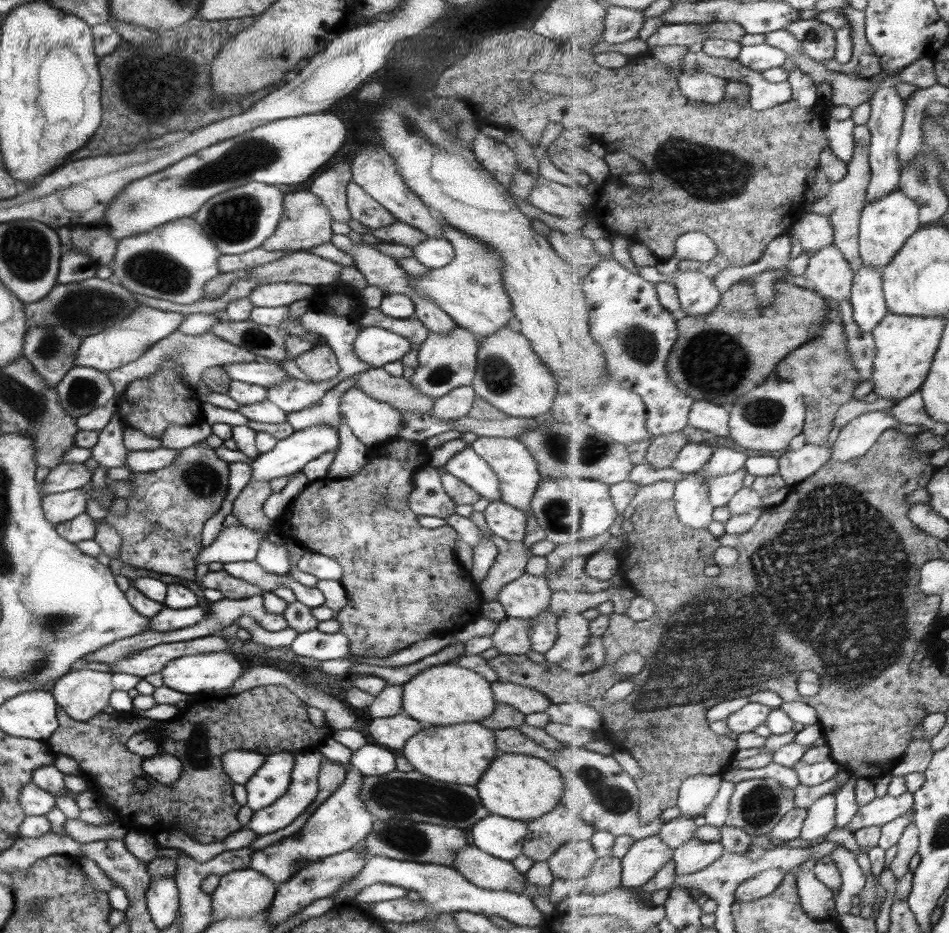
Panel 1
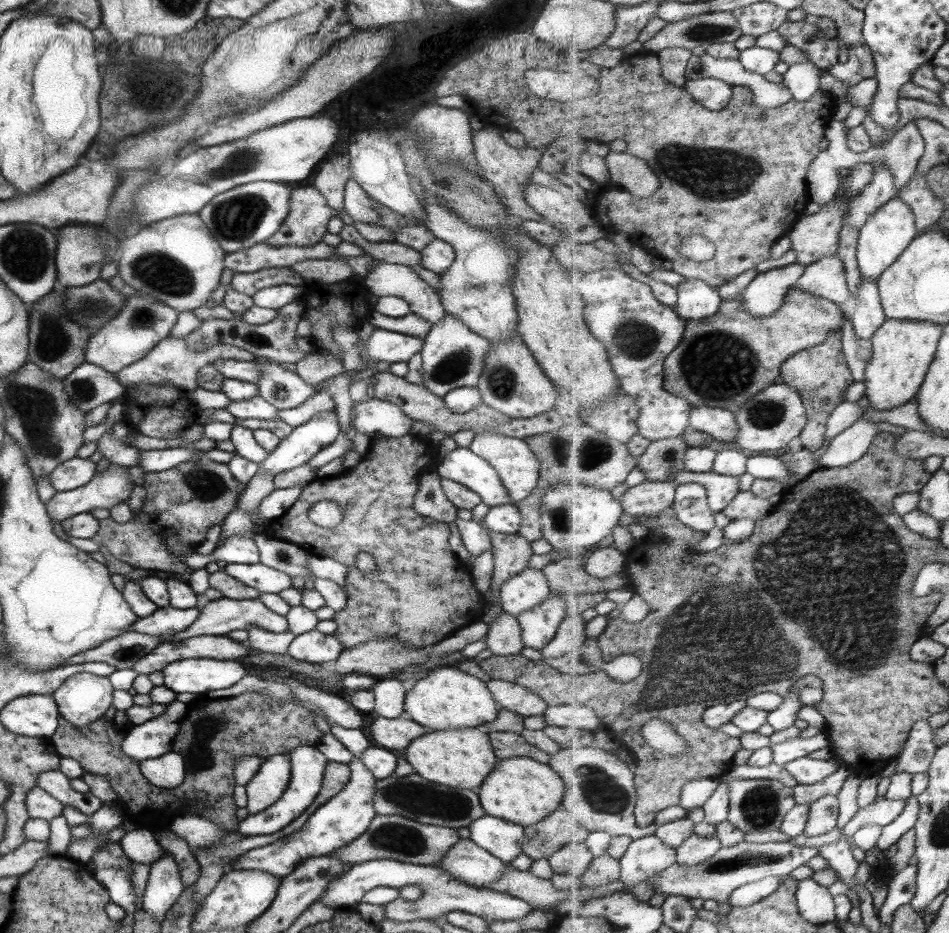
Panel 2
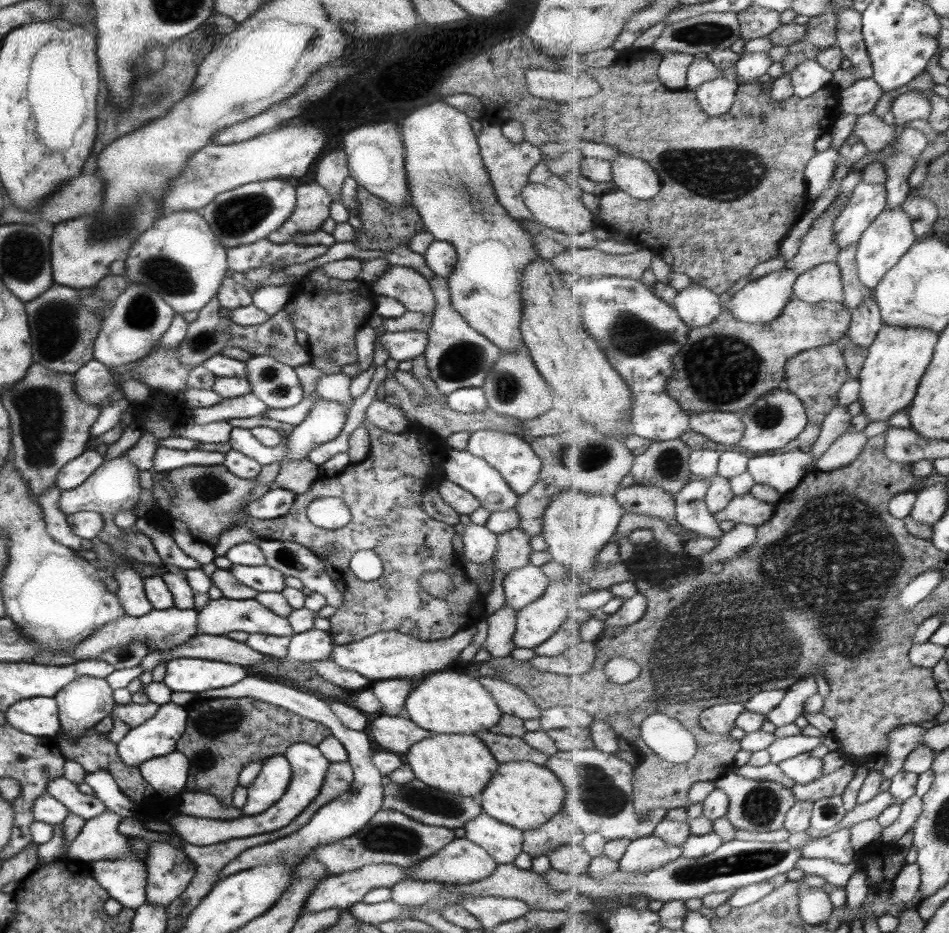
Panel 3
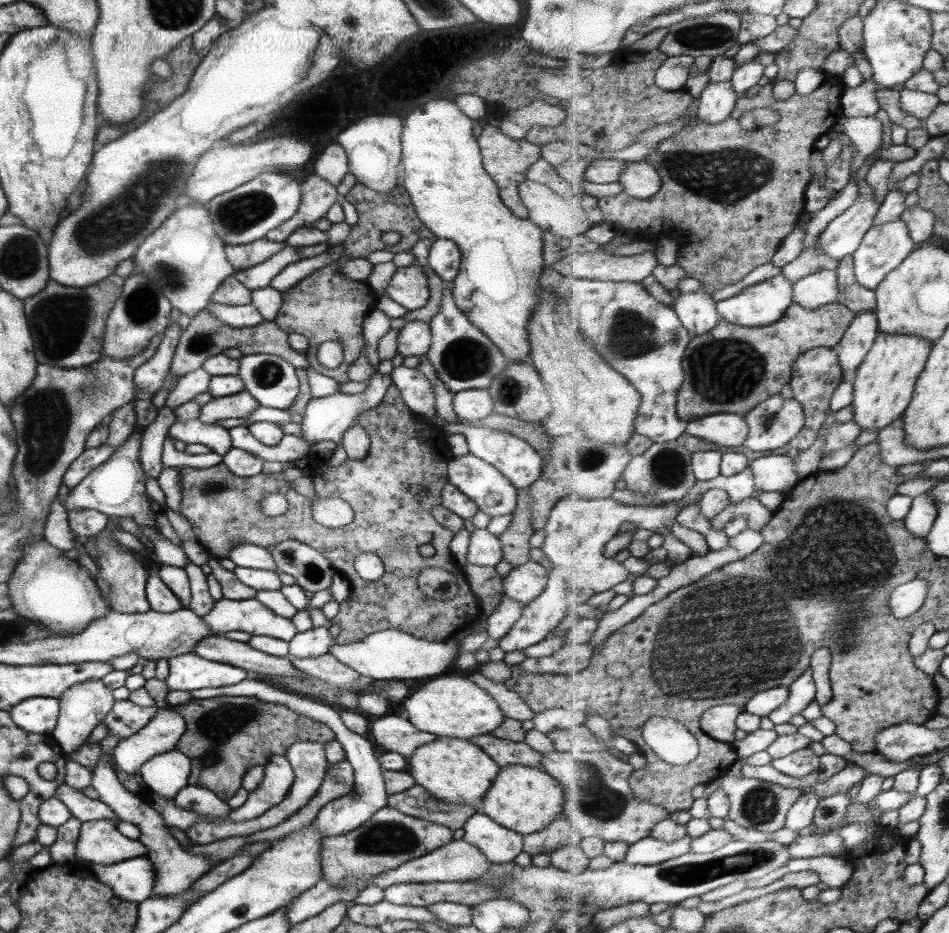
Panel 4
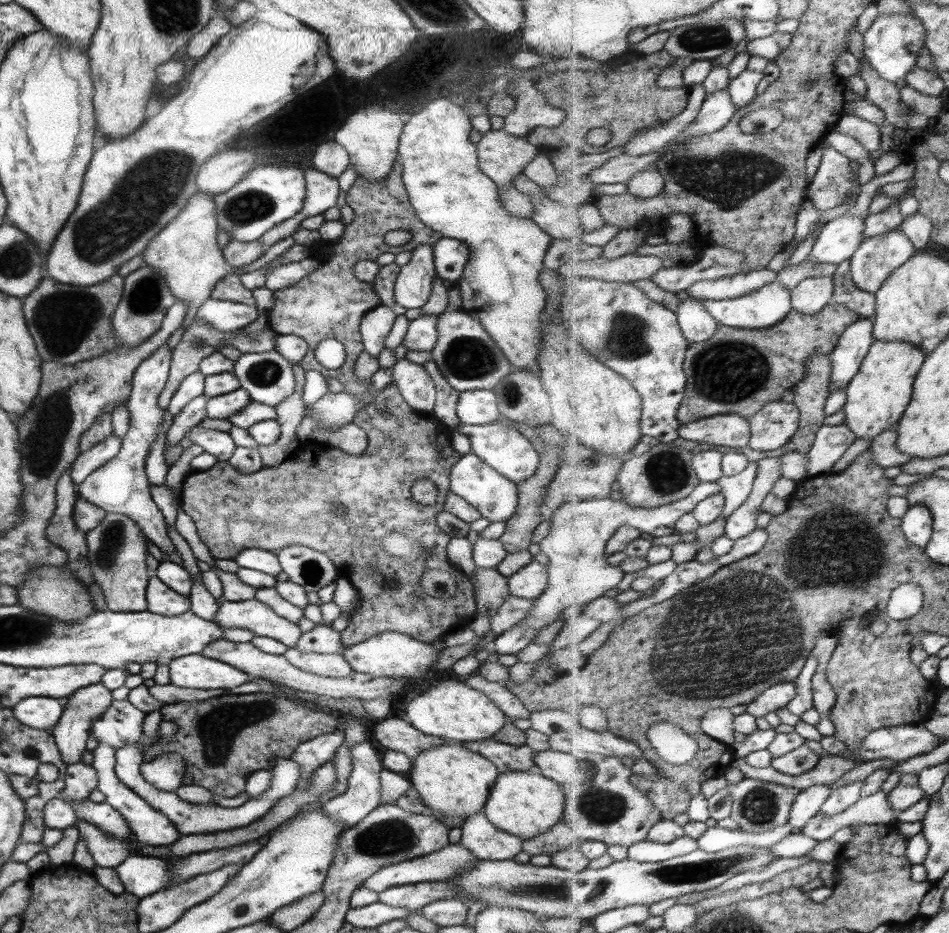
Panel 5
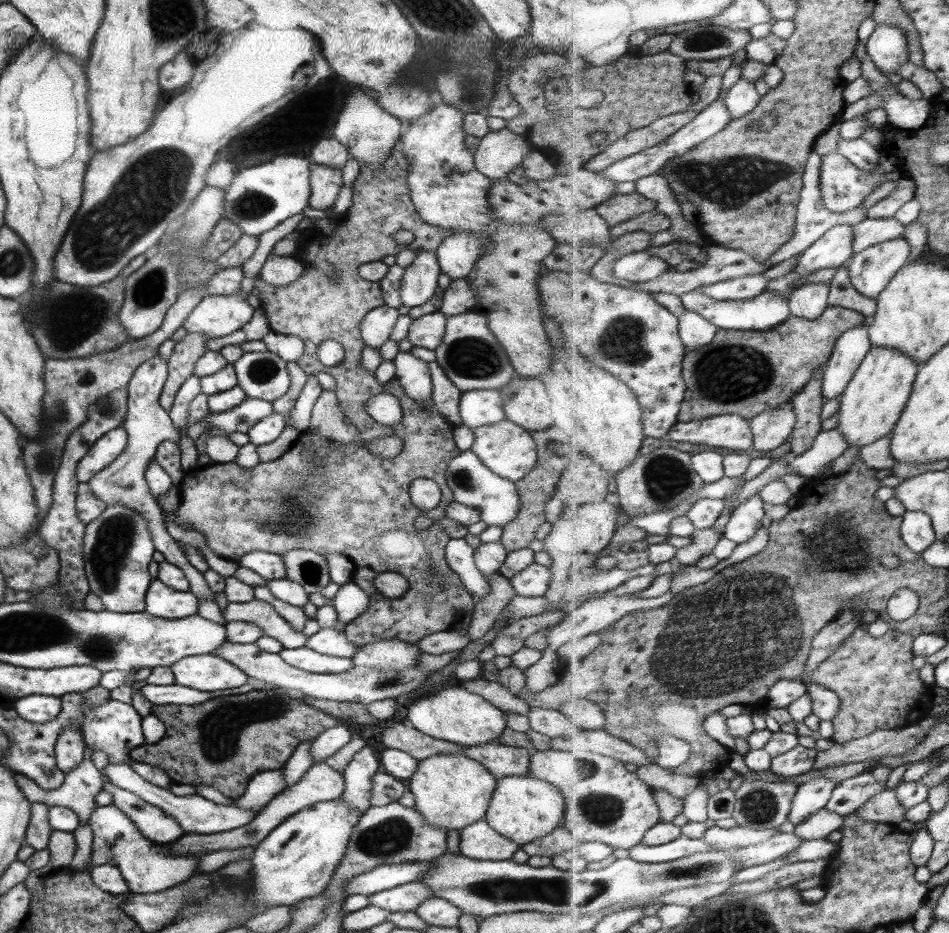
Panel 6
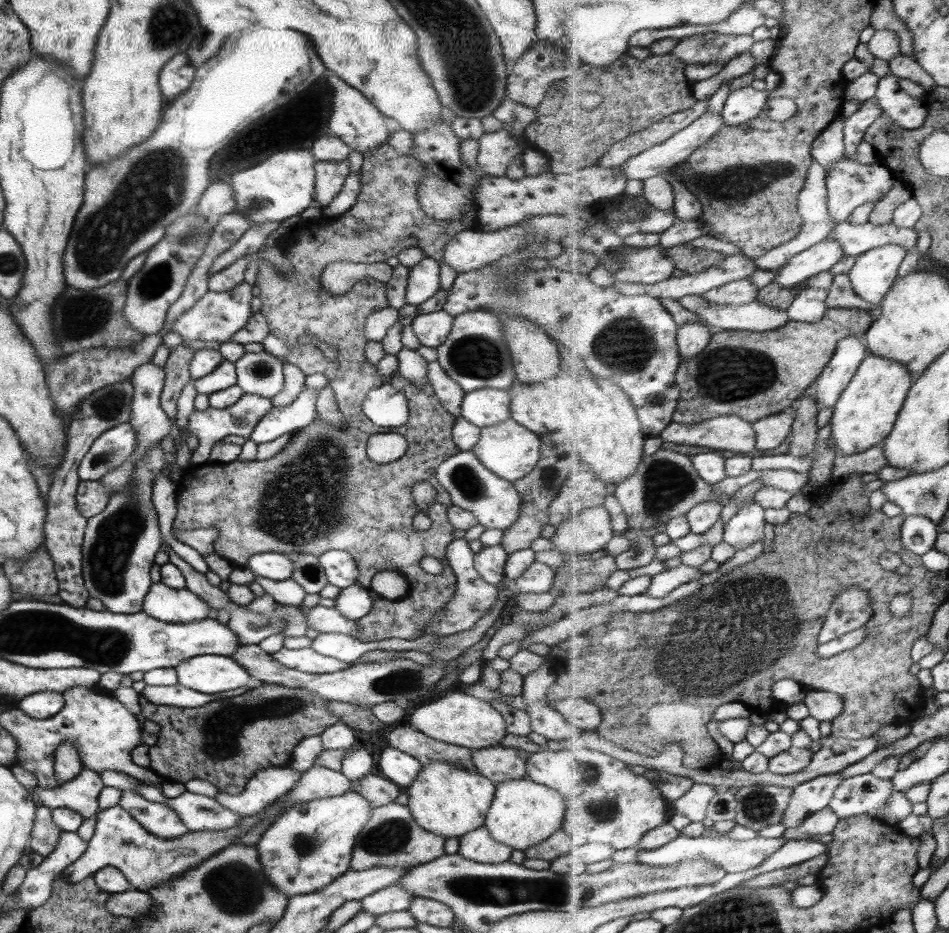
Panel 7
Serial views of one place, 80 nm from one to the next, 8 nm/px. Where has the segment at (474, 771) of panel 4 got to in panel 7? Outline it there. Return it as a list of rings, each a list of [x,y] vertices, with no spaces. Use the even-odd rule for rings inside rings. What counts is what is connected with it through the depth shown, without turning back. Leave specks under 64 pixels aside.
[[[433,761],[422,766],[415,780],[403,792],[408,798],[408,812],[417,826],[444,839],[458,839],[484,824],[487,809],[493,800],[494,784],[477,770],[469,772],[462,766]]]

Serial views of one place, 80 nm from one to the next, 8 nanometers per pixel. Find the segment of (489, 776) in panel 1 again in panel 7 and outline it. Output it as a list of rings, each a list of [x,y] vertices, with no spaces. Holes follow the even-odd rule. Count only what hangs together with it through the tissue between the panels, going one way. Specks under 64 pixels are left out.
[[[527,778],[506,780],[494,785],[494,795],[483,826],[495,842],[512,850],[525,851],[560,829],[564,817],[564,800],[552,788]]]

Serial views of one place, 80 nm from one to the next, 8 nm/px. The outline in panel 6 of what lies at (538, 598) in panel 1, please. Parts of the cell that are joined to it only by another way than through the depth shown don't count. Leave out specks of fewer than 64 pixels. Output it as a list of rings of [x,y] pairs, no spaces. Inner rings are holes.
[[[538,558],[519,574],[509,579],[516,595],[528,597],[541,596],[547,590],[550,570],[543,558]]]

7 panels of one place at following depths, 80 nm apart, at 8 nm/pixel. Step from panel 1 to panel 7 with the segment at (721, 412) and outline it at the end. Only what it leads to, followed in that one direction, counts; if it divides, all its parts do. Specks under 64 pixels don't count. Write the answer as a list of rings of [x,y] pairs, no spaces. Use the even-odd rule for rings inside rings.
[[[724,415],[699,424],[672,422],[660,434],[660,438],[677,444],[707,446],[717,452],[744,454],[757,449],[757,435],[753,423],[736,415]]]

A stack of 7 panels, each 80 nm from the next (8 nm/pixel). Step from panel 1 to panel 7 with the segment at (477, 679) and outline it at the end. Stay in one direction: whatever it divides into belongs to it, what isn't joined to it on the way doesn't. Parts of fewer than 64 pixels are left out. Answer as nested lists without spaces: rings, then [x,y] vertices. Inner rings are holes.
[[[461,690],[413,709],[413,713],[407,716],[405,722],[409,728],[432,740],[471,751],[499,745],[501,738],[507,733],[501,715],[488,702],[473,698]]]

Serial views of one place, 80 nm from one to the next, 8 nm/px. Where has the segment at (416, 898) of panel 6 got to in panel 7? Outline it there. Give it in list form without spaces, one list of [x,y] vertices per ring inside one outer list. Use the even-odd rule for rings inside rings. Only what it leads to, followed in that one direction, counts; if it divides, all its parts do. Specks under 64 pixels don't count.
[[[396,885],[387,886],[382,890],[377,890],[360,900],[360,911],[371,916],[379,916],[388,912],[399,912],[405,910],[413,895],[409,895],[405,889]]]

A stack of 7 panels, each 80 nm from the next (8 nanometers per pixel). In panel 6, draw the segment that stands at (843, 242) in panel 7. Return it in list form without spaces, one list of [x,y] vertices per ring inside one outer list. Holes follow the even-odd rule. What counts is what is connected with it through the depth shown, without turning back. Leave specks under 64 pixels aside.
[[[867,217],[852,227],[854,228],[854,255],[870,246],[888,240],[905,238],[907,234],[907,226],[895,217],[881,219],[869,219]]]

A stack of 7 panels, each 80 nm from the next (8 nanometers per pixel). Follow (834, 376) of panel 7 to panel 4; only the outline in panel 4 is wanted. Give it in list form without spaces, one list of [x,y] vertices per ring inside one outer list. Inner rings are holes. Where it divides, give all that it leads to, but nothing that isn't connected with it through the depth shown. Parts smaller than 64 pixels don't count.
[[[875,310],[857,313],[857,317],[853,319],[843,340],[837,346],[838,359],[841,360],[845,374],[857,371],[859,366],[862,366],[879,333],[879,321]]]

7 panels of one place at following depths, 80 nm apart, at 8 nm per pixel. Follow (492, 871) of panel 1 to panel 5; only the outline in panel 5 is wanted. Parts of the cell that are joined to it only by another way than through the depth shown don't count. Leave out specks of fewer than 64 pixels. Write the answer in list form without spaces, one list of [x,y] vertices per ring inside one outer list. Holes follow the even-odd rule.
[[[448,843],[445,848],[431,852],[425,856],[382,866],[377,872],[374,872],[363,880],[361,887],[367,888],[371,892],[379,893],[395,886],[418,884],[418,882],[445,881],[457,873],[470,869],[475,859],[459,843]]]

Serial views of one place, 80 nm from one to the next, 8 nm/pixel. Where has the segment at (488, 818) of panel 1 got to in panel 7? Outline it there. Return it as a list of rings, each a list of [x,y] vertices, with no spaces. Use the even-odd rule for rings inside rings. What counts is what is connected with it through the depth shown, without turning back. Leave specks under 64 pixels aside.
[[[482,825],[458,838],[459,856],[479,864],[507,862],[512,848],[495,842]]]

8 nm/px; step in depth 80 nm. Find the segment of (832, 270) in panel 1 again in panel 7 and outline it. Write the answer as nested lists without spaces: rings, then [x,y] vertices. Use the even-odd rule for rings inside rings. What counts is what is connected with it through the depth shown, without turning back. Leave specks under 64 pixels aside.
[[[806,288],[786,310],[790,320],[801,322],[819,322],[827,312],[826,298],[828,290],[824,288]]]

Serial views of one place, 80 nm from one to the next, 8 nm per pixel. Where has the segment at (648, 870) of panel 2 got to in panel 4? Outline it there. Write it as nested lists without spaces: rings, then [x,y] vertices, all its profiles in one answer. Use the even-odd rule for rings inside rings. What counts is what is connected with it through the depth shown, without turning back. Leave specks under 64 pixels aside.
[[[687,835],[677,842],[668,843],[649,836],[631,845],[625,861],[643,866],[666,863],[669,859],[677,858],[691,851],[692,839]]]

